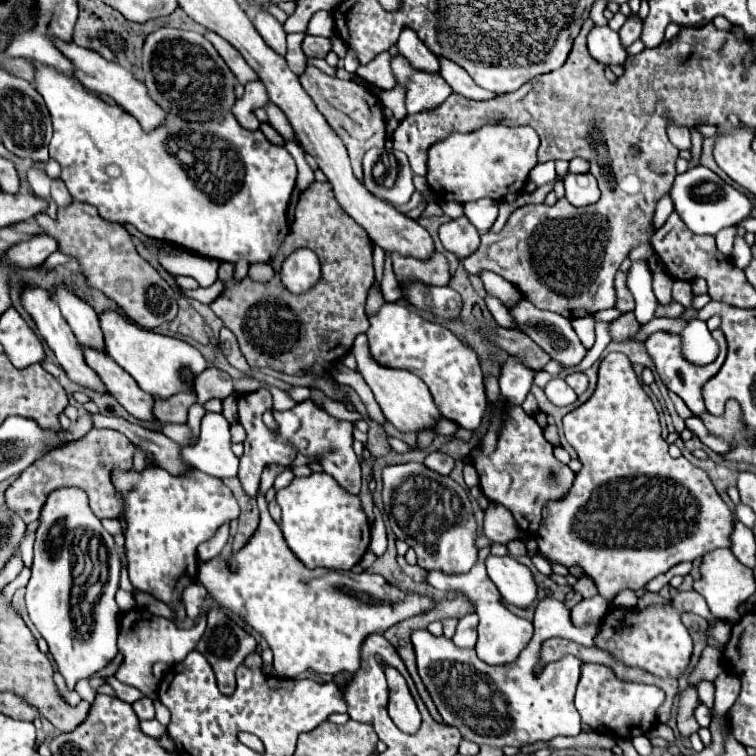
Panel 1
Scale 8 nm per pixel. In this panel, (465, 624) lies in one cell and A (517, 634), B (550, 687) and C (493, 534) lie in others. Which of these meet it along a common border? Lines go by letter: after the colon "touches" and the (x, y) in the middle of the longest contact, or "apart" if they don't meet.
A: touches (476, 629)
B: touches (460, 647)
C: apart

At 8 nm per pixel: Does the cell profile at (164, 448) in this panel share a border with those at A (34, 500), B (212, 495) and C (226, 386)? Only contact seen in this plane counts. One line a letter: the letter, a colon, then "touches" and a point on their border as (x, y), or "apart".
A: touches (119, 432)
B: touches (166, 469)
C: apart

